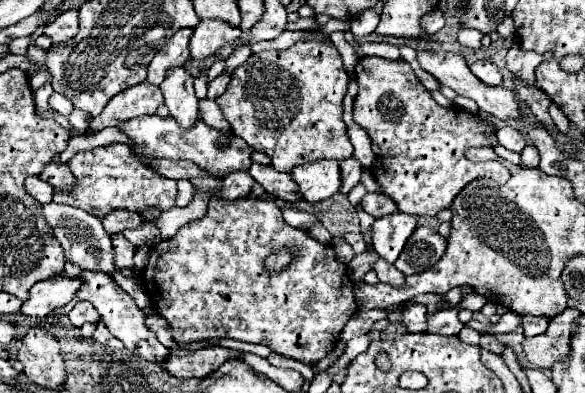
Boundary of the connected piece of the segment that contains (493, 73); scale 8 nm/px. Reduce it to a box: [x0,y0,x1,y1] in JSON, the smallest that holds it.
[469,60,503,86]

